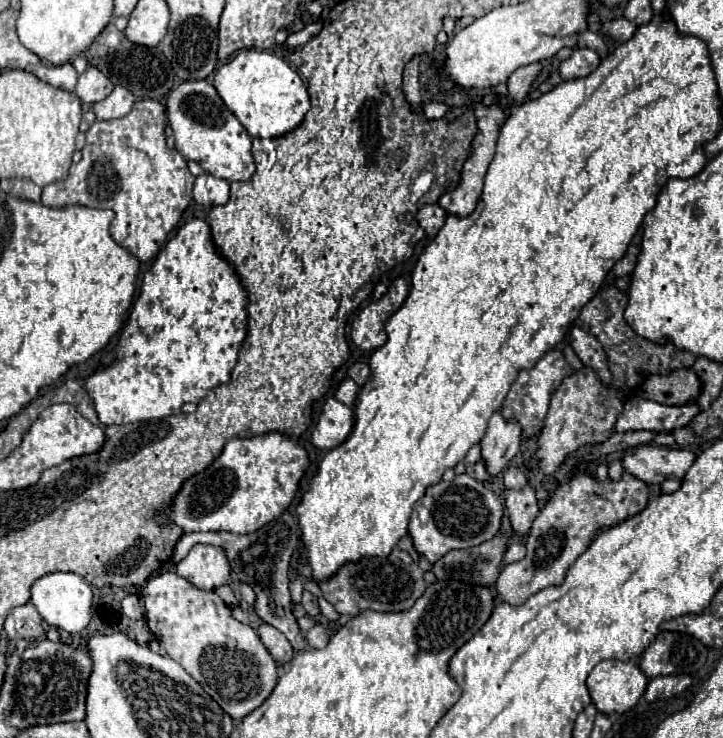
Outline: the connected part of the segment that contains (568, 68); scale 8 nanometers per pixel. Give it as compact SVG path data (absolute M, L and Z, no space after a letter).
M575 48L573 54L559 64L559 74L563 80L573 80L573 78L585 78L589 76L597 66L601 58L595 50L591 48Z

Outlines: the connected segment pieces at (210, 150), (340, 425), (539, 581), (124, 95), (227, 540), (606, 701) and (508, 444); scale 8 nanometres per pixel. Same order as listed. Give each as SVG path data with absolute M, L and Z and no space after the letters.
M187 80L179 84L167 100L167 118L175 134L175 146L185 160L197 162L205 172L229 180L245 182L255 174L251 136L223 104L215 86L207 80Z
M329 398L323 404L323 412L313 430L311 442L321 450L333 450L337 444L343 444L353 430L353 410L341 404L335 398Z
M573 468L573 476L565 484L557 484L533 520L531 532L527 536L525 548L527 554L523 560L507 564L495 584L499 600L509 604L523 604L535 592L547 586L559 586L565 580L569 566L589 548L593 536L599 528L615 526L629 516L635 516L647 506L649 486L631 476L629 472L621 474L621 480L607 478L599 482L595 476Z
M115 86L115 90L109 94L109 98L93 104L93 112L97 120L115 120L129 114L129 108L133 106L135 98L127 88Z
M283 512L277 520L273 520L269 526L263 526L261 530L253 532L251 536L245 534L243 540L241 540L241 534L233 534L233 532L191 532L191 534L185 534L185 536L181 536L181 540L175 546L175 554L173 554L175 564L181 562L195 544L213 544L213 546L225 548L225 554L229 558L233 572L239 576L241 582L249 584L253 588L253 592L257 594L255 612L259 614L259 618L263 622L275 626L277 630L281 630L295 650L307 648L307 640L297 626L297 618L291 612L289 566L291 566L291 556L295 554L295 550L299 546L299 526L289 512Z
M605 660L599 662L587 676L587 690L591 702L603 714L633 708L647 688L649 678L633 662Z
M497 410L489 418L489 428L481 440L481 456L487 462L487 472L497 476L509 460L519 452L521 426L517 420L507 420Z

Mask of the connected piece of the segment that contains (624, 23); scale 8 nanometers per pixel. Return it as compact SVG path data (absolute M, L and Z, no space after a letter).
M625 18L606 22L601 26L601 32L605 33L607 36L611 36L611 38L617 40L617 42L625 42L625 40L629 40L636 29L637 26Z

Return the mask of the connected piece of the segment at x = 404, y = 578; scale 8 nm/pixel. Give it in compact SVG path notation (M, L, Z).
M393 548L389 556L367 556L359 562L343 564L329 580L319 582L323 598L335 606L339 614L357 616L363 610L377 612L401 612L409 610L417 598L423 596L427 584L423 580L423 570L419 564L399 548Z

